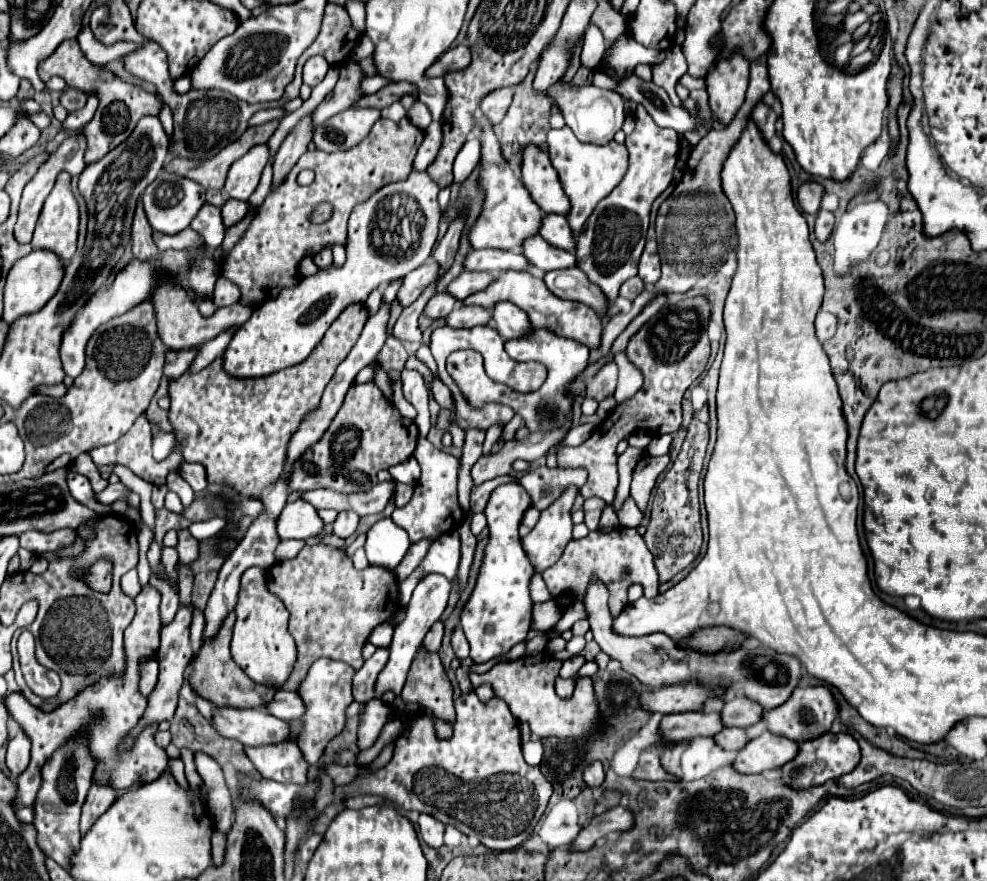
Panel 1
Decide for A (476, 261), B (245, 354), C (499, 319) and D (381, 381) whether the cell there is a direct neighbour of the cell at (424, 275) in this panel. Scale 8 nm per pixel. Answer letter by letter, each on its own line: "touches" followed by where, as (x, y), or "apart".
A: apart
B: touches (415, 269)
C: apart
D: apart

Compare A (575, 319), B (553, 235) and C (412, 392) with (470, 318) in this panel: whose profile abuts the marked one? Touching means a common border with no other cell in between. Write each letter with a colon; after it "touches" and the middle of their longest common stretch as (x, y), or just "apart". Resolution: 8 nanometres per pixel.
A: touches (476, 305)
B: apart
C: apart

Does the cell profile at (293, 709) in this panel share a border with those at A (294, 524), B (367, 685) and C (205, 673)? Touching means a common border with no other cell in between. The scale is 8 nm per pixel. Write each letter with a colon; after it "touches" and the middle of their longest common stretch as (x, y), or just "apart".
A: apart
B: apart
C: touches (271, 698)

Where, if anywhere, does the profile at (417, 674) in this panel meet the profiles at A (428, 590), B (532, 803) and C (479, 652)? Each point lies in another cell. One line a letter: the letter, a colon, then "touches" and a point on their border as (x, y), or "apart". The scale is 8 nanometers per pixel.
A: touches (411, 664)
B: touches (454, 712)
C: apart

